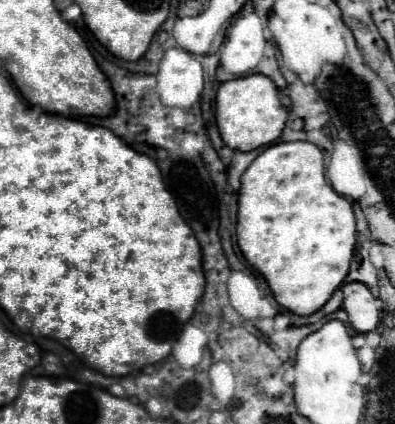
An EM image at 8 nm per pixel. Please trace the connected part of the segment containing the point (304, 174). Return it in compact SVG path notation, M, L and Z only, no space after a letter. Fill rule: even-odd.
M279 142L267 146L243 172L237 200L237 244L245 260L269 282L275 300L299 316L315 314L349 272L357 230L351 204L325 180L325 160L311 142Z

